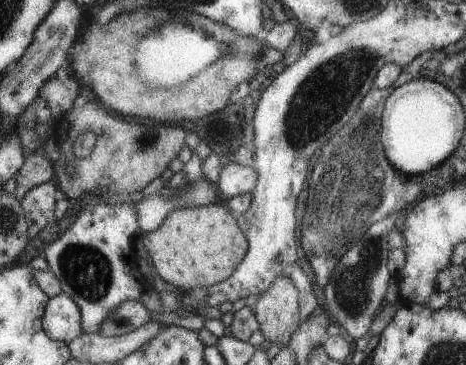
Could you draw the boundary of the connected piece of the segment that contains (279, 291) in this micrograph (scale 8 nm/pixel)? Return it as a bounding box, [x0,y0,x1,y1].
[251,274,301,347]

